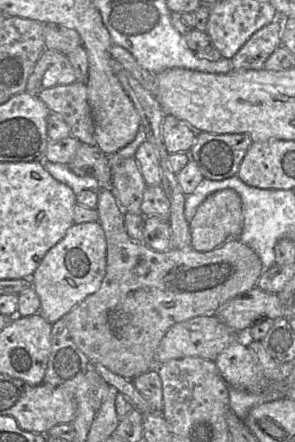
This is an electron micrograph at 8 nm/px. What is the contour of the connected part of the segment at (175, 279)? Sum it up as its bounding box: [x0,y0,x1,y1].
[64,187,264,381]

